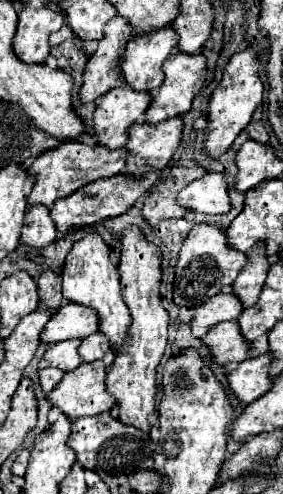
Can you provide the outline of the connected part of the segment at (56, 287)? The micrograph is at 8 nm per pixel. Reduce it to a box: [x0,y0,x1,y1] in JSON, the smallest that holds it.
[37,270,61,312]

